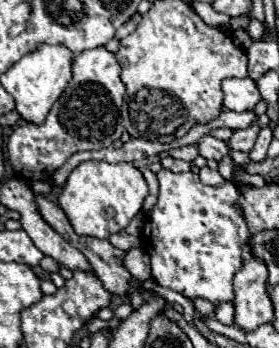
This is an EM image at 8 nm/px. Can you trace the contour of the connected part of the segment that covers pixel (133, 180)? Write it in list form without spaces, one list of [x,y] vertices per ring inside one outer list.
[[[83,162],[69,174],[65,186],[59,192],[57,204],[79,236],[109,238],[111,234],[121,232],[139,214],[147,194],[147,182],[133,164]]]

